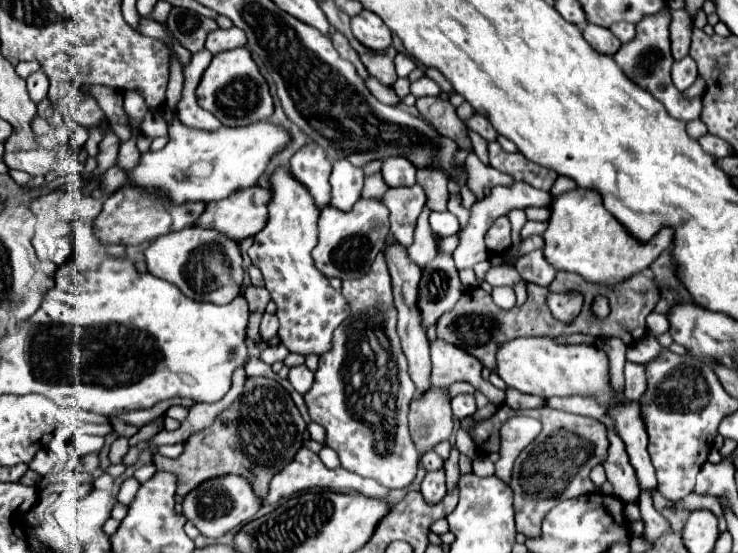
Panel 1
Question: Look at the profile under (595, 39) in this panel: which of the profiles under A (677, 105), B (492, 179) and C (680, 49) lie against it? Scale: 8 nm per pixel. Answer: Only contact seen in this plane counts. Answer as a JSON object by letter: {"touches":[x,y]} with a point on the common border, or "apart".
{"A":{"touches":[617,50]},"B":"apart","C":"apart"}

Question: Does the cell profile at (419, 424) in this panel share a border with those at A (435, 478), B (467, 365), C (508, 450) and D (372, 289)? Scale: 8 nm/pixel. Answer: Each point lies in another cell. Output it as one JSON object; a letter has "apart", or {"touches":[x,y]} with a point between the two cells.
{"A":"apart","B":{"touches":[438,388]},"C":"apart","D":{"touches":[408,427]}}

